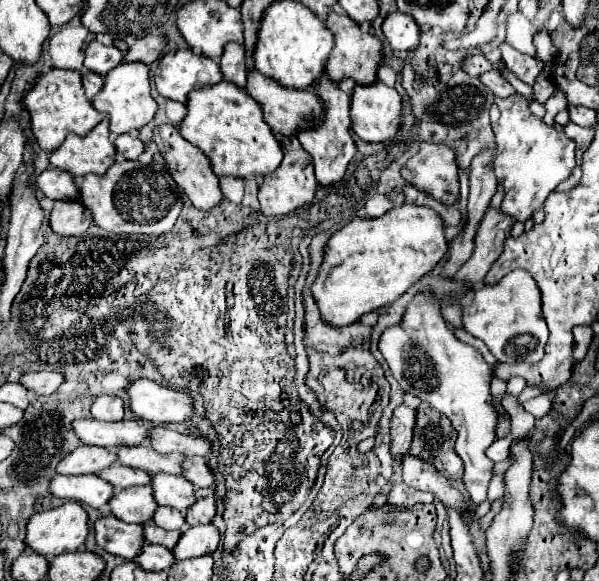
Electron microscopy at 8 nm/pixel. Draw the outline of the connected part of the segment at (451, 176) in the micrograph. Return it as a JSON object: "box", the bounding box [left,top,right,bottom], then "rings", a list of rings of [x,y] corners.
{"box":[401,143,459,205],"rings":[[[421,143],[419,151],[403,165],[401,177],[445,205],[453,205],[459,197],[455,153],[445,143]]]}

